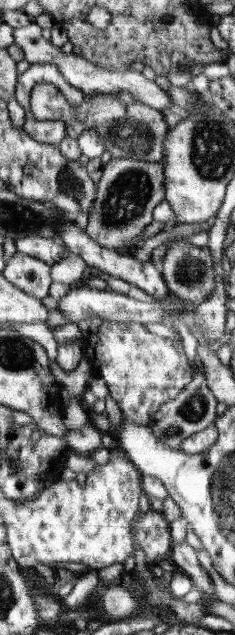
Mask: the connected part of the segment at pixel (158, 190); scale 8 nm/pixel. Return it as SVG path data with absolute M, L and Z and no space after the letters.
M112 158L102 170L94 208L88 215L86 233L97 244L118 251L125 247L127 242L142 234L144 228L154 219L154 206L165 199L164 166L141 160Z

